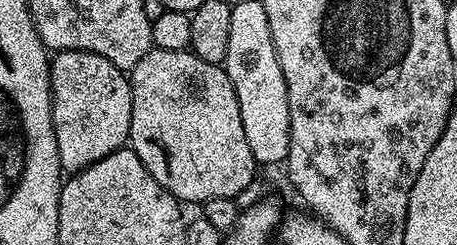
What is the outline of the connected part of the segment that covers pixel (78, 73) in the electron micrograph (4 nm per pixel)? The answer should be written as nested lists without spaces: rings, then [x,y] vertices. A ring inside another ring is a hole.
[[[60,50],[49,63],[49,90],[53,96],[53,130],[62,170],[86,169],[128,142],[131,87],[128,76],[111,59],[91,51]]]

